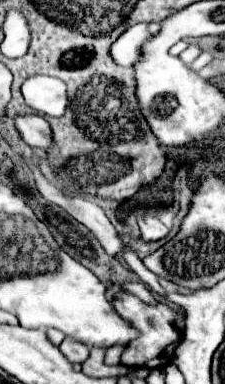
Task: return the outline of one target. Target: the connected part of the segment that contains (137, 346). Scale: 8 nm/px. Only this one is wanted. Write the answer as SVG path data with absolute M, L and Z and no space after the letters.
M119 291L113 299L113 307L115 311L125 317L127 321L131 321L139 331L141 331L141 337L137 337L135 341L131 341L123 355L121 355L121 363L127 365L127 367L165 367L167 359L173 357L173 351L175 347L179 345L179 331L175 327L175 309L165 305L165 303L157 303L157 305L147 305L143 303L141 299L137 299L135 295L127 293L127 291Z

